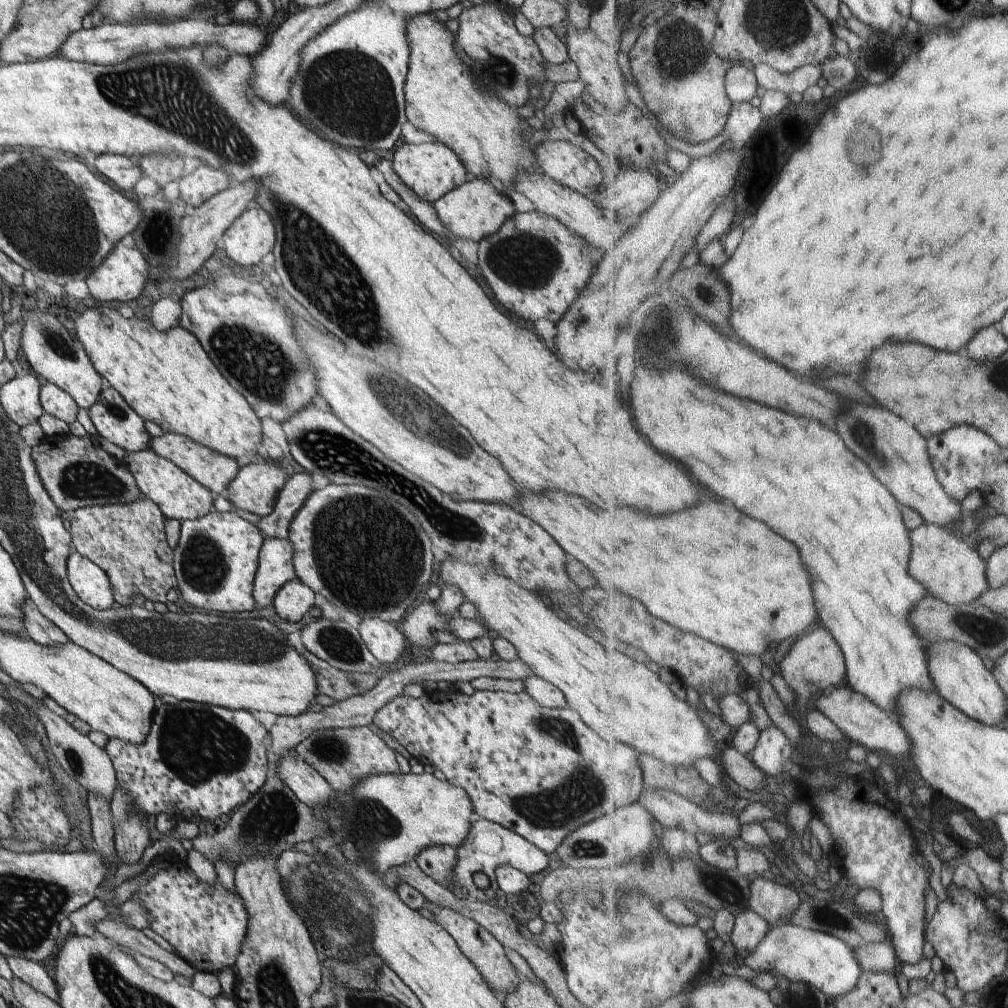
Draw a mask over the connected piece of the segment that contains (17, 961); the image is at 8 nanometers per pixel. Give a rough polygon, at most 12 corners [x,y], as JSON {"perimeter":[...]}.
{"perimeter":[[5,958],[14,976],[57,1002],[55,980],[38,962]]}

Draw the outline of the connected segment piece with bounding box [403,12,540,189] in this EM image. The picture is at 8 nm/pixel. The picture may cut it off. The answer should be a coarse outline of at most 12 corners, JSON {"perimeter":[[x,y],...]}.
{"perimeter":[[434,12],[405,22],[405,115],[469,178],[540,172]]}

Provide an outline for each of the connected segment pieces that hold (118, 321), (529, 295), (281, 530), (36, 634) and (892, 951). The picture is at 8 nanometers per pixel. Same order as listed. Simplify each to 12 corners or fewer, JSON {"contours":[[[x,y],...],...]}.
{"contours":[[[184,327],[76,332],[144,421],[236,462],[261,420]],[[536,210],[479,242],[496,300],[558,322],[594,273],[584,240]],[[312,476],[286,480],[272,514],[257,527],[266,539],[288,539],[290,521],[312,492]],[[32,601],[21,606],[21,627],[44,646],[69,638]],[[894,944],[854,947],[865,971],[902,969]]]}

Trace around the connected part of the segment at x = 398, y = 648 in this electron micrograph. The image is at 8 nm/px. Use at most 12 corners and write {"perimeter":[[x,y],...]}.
{"perimeter":[[366,617],[357,629],[385,666],[409,651],[395,623]]}

